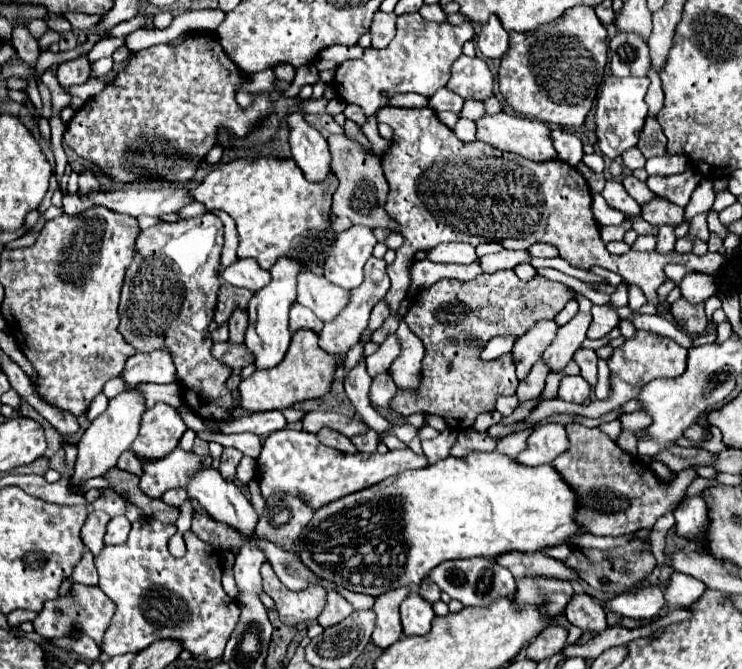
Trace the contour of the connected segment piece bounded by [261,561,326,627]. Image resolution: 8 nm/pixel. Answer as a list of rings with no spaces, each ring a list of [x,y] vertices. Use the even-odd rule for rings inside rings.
[[[264,561],[261,567],[261,576],[264,579],[264,593],[268,593],[280,607],[278,613],[284,625],[294,627],[318,619],[320,611],[324,609],[324,597],[326,597],[326,589],[322,585],[310,585],[310,589],[294,593],[282,585],[282,581],[276,577],[268,561]]]

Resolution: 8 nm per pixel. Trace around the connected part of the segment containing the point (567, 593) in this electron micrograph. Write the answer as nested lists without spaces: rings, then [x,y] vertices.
[[[524,577],[516,581],[514,597],[518,597],[522,603],[546,603],[546,611],[550,615],[558,615],[570,603],[570,597],[574,597],[574,593],[576,591],[572,583],[568,581]]]

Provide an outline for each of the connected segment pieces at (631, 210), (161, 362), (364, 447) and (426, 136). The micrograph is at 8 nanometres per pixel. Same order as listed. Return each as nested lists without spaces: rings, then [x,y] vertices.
[[[608,179],[608,181],[606,181],[606,187],[604,187],[602,195],[604,195],[604,199],[610,203],[610,207],[620,209],[620,211],[626,213],[628,217],[640,213],[640,205],[628,195],[628,191],[626,191],[626,189],[622,187],[622,183],[616,181],[616,179]]]
[[[156,349],[150,353],[132,355],[122,369],[122,377],[130,387],[136,383],[174,383],[178,385],[176,373],[174,373],[174,361],[168,349]]]
[[[366,431],[364,435],[356,435],[350,439],[358,451],[362,453],[376,453],[376,447],[378,447],[378,437],[376,437],[376,431]]]
[[[382,107],[376,115],[378,123],[388,123],[394,129],[394,139],[388,149],[388,153],[382,157],[384,175],[390,183],[388,203],[386,211],[390,217],[394,217],[402,225],[402,235],[406,237],[406,243],[396,251],[396,259],[392,265],[388,265],[388,275],[392,281],[390,291],[382,299],[392,315],[398,315],[400,303],[406,299],[410,284],[410,269],[414,263],[414,254],[424,249],[432,249],[440,243],[502,243],[506,249],[528,249],[532,243],[550,243],[558,247],[558,253],[562,259],[566,259],[572,267],[588,271],[592,265],[600,265],[612,273],[618,273],[624,277],[630,285],[636,285],[644,291],[648,303],[658,305],[658,287],[666,279],[664,267],[670,263],[684,265],[686,269],[692,269],[696,273],[706,275],[722,275],[726,257],[720,253],[706,253],[706,255],[694,255],[694,253],[634,253],[628,251],[626,255],[612,255],[608,253],[606,245],[600,239],[600,225],[596,223],[592,215],[592,195],[588,181],[582,177],[582,173],[568,165],[566,161],[554,159],[554,161],[530,161],[526,157],[518,157],[514,153],[498,151],[482,141],[464,143],[456,139],[456,135],[438,121],[438,115],[430,107],[414,109],[414,107]]]

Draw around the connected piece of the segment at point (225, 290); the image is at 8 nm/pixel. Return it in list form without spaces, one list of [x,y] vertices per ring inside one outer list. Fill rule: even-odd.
[[[222,285],[218,293],[218,305],[214,309],[214,323],[218,327],[228,325],[230,313],[234,313],[234,309],[246,309],[252,295],[254,293],[248,289],[240,289],[234,285]]]

